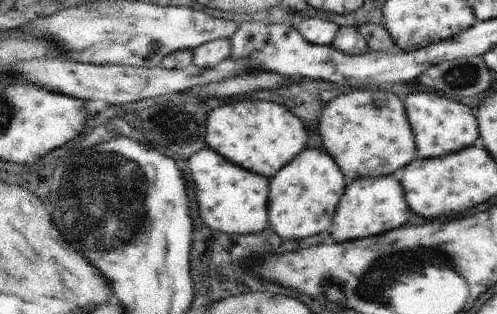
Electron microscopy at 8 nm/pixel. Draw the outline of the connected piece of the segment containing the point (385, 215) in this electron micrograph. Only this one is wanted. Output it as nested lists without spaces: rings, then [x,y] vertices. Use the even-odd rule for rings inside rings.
[[[399,174],[359,178],[345,188],[339,200],[328,230],[330,238],[336,242],[335,244],[340,244],[387,233],[408,223],[410,211]]]

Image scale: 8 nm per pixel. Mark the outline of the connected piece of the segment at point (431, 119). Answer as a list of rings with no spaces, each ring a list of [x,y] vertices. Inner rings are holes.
[[[414,93],[404,102],[416,147],[417,158],[431,159],[445,157],[474,146],[478,140],[479,124],[473,110],[458,101],[438,96],[436,93]]]

